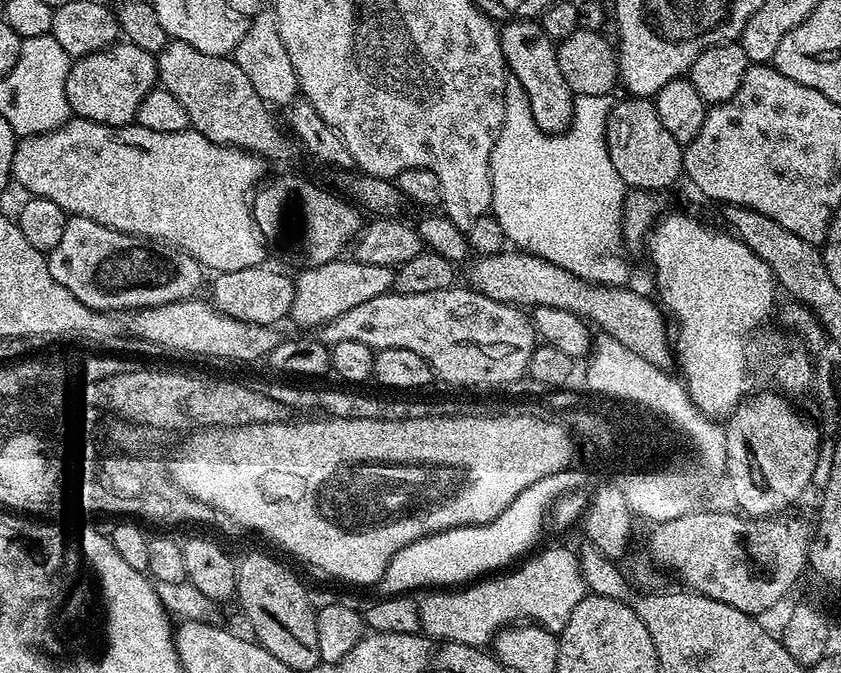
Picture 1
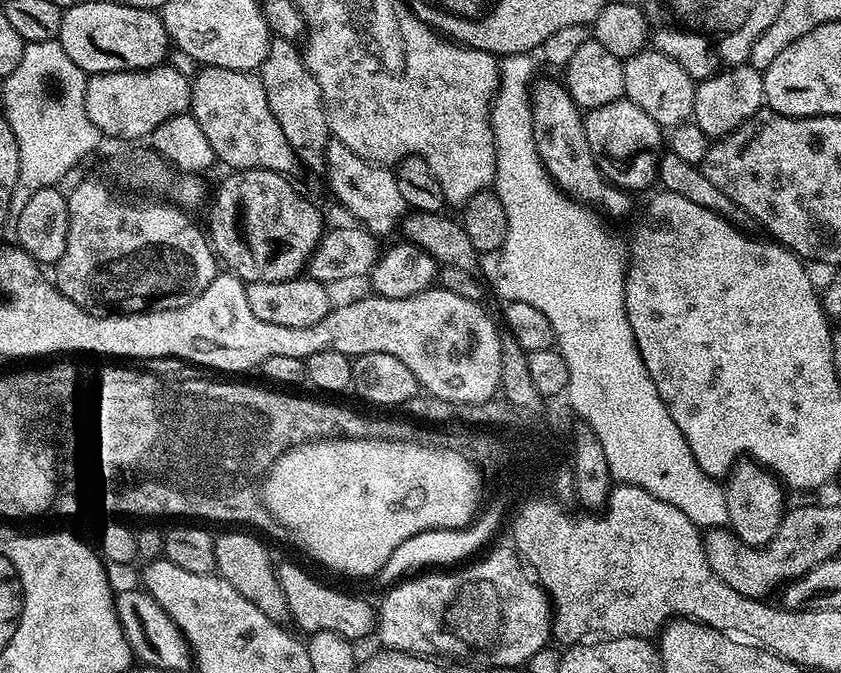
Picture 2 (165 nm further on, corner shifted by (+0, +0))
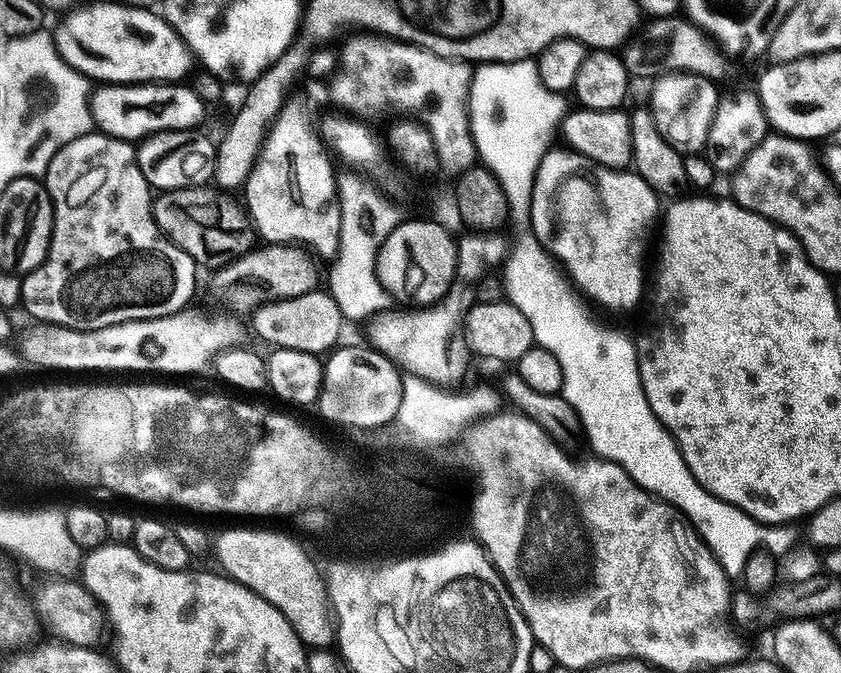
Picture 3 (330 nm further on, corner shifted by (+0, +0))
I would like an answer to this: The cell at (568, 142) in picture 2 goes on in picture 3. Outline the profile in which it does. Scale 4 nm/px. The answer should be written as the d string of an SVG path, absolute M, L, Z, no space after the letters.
M553 147L544 155L536 171L530 209L531 235L559 261L567 279L585 297L588 295L594 303L601 304L612 312L628 312L639 302L640 295L643 292L645 295L646 292L644 259L648 256L652 227L655 224L657 227L658 213L661 211L658 193L641 176L637 176L635 171L607 168L567 147L559 147Z

